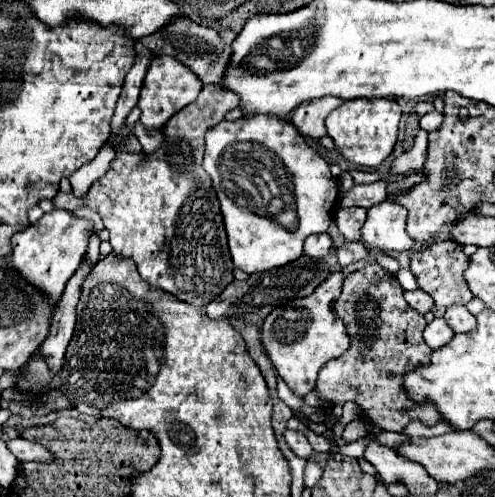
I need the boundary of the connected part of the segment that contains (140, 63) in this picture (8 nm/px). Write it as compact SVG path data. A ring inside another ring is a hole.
M138 55L136 63L128 71L124 87L122 87L122 95L120 95L118 105L116 105L116 113L112 117L112 133L118 131L124 125L124 119L128 117L128 113L132 111L132 107L136 107L148 65L150 65L150 57L148 55Z

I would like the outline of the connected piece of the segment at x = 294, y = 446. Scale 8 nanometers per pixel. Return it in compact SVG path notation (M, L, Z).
M286 429L286 431L284 431L284 437L286 437L286 443L290 445L290 449L292 449L298 457L302 457L302 459L308 459L308 457L310 457L312 447L310 447L310 443L308 443L308 439L306 439L304 433Z

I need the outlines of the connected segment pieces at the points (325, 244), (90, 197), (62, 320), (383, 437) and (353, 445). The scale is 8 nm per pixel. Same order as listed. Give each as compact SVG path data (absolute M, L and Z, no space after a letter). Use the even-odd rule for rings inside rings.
M318 233L318 235L310 235L304 243L304 253L312 255L316 259L322 259L328 255L332 247L332 237L328 233Z
M204 85L204 89L200 91L194 103L180 109L176 115L168 119L168 123L162 129L164 141L154 153L118 151L106 175L92 183L84 199L78 199L74 195L60 191L52 199L54 207L74 211L78 209L78 205L84 205L98 211L104 221L104 227L110 233L110 243L112 243L114 253L118 253L120 257L134 259L138 273L146 283L172 293L184 303L206 307L212 299L216 299L216 295L220 295L220 291L224 291L224 287L228 287L228 283L232 283L234 265L232 265L228 243L226 243L220 203L212 187L212 181L202 167L204 135L210 127L220 123L228 111L236 109L238 105L240 105L240 99L232 91L220 85Z
M82 263L80 269L72 275L72 279L68 281L68 285L60 297L60 303L54 311L50 335L40 345L40 355L44 357L44 361L48 363L48 369L54 375L60 373L62 361L64 361L64 351L72 339L72 331L74 331L74 323L76 323L76 303L80 297L80 287L82 287L84 279L88 277L88 273L90 273L88 263Z
M383 432L379 433L379 441L380 443L394 448L396 445L403 443L404 441L408 440L409 437L404 435L403 433L396 433L396 432Z
M363 437L347 444L342 448L339 448L338 452L344 456L360 459L364 456L367 444L368 444L368 439L366 437Z

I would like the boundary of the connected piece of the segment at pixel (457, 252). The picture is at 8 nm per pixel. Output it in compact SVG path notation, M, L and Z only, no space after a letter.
M436 241L410 255L410 271L414 273L418 287L426 291L438 307L466 305L468 301L472 301L474 295L462 277L464 267L468 267L468 257L462 253L462 247L452 241Z

